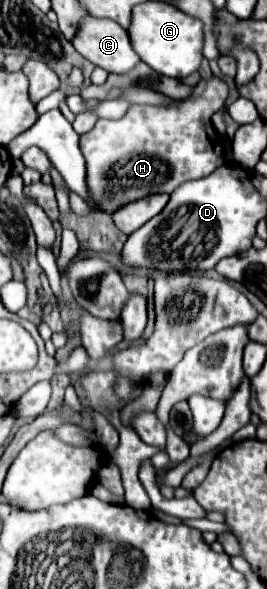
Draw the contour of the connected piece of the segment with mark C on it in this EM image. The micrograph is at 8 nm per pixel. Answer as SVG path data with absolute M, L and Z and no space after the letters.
M91 16L91 20L83 20L83 28L79 30L79 36L75 36L73 46L89 62L93 62L95 66L99 66L107 72L113 72L113 74L127 74L141 62L141 58L135 54L133 46L131 46L129 32L123 30L113 20L95 20L93 16Z

